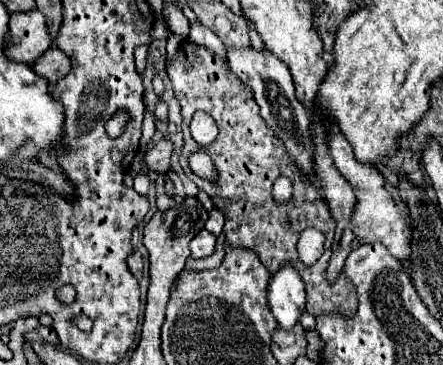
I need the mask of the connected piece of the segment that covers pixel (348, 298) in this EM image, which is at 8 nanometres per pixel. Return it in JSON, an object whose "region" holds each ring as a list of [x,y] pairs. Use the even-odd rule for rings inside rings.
{"region":[[[182,39],[176,57],[168,57],[166,73],[168,73],[168,79],[172,81],[174,95],[182,107],[180,115],[182,115],[184,147],[180,151],[180,165],[186,171],[186,175],[198,185],[198,189],[206,191],[208,197],[212,197],[214,207],[226,215],[226,223],[224,223],[226,243],[230,243],[232,247],[256,251],[260,261],[266,265],[270,273],[280,271],[284,263],[292,265],[306,285],[306,295],[308,295],[306,305],[310,315],[320,317],[320,315],[336,313],[342,317],[350,317],[352,311],[356,313],[356,287],[350,285],[348,277],[340,273],[334,283],[330,283],[326,277],[328,261],[332,255],[330,247],[332,247],[334,227],[336,227],[330,207],[326,205],[324,195],[318,193],[306,181],[300,169],[296,169],[296,163],[292,163],[290,155],[284,149],[284,143],[278,137],[274,137],[268,125],[264,125],[264,119],[260,117],[260,109],[252,97],[252,91],[228,69],[228,61],[224,57],[218,57],[210,49],[196,45],[190,39]],[[198,109],[208,113],[218,127],[218,137],[206,147],[208,155],[214,159],[214,165],[218,169],[218,181],[214,183],[200,179],[188,167],[188,155],[200,149],[200,145],[190,137],[190,129],[188,129],[192,115]],[[280,175],[286,175],[294,187],[292,199],[284,205],[276,205],[272,197],[272,185]],[[306,227],[314,227],[326,235],[324,255],[310,267],[304,265],[296,253],[298,237]]]}

